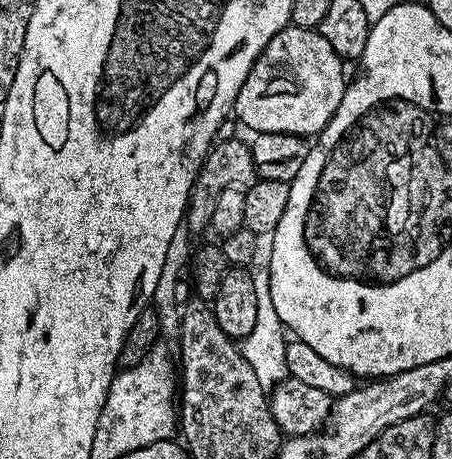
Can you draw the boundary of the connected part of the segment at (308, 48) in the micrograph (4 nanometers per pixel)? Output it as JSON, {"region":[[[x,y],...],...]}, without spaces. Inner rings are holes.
{"region":[[[287,24],[261,51],[253,63],[233,106],[240,126],[248,125],[252,134],[292,133],[314,138],[333,119],[348,82],[343,81],[345,62],[314,29]]]}

